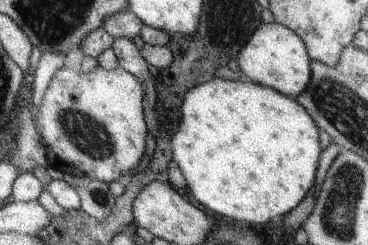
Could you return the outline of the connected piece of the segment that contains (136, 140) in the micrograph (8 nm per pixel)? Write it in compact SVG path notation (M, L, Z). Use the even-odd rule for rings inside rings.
M97 65L89 74L79 74L79 71L66 67L56 70L45 90L35 120L49 156L49 164L65 174L87 176L107 183L119 181L121 176L133 172L145 154L148 123L144 100L144 83L121 67L105 70Z

